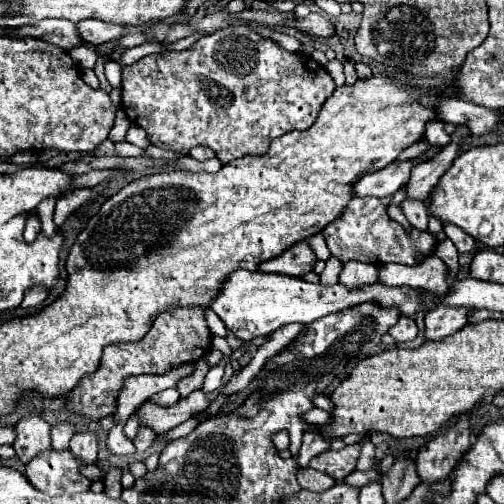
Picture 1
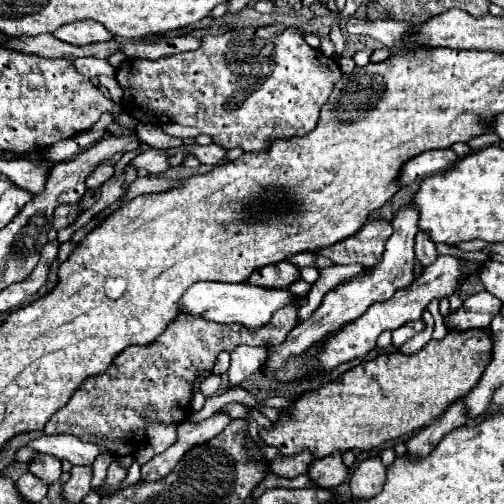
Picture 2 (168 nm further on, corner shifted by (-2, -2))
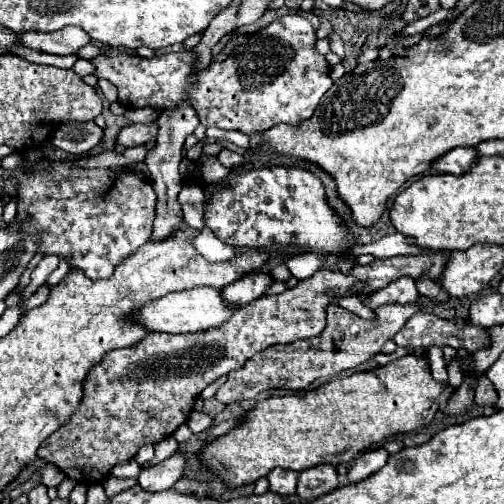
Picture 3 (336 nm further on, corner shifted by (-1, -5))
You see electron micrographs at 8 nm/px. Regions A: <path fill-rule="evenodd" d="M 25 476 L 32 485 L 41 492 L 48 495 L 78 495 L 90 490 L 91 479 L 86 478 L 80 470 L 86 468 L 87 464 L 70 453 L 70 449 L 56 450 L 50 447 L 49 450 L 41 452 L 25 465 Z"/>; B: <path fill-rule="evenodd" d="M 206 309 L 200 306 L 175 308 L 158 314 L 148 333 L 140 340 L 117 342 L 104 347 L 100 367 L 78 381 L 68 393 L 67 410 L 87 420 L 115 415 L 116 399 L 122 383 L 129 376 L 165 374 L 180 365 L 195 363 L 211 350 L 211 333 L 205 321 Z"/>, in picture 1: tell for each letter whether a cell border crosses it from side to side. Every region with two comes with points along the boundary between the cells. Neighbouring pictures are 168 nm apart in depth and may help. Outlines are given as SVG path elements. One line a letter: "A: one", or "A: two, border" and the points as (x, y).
A: one
B: one

